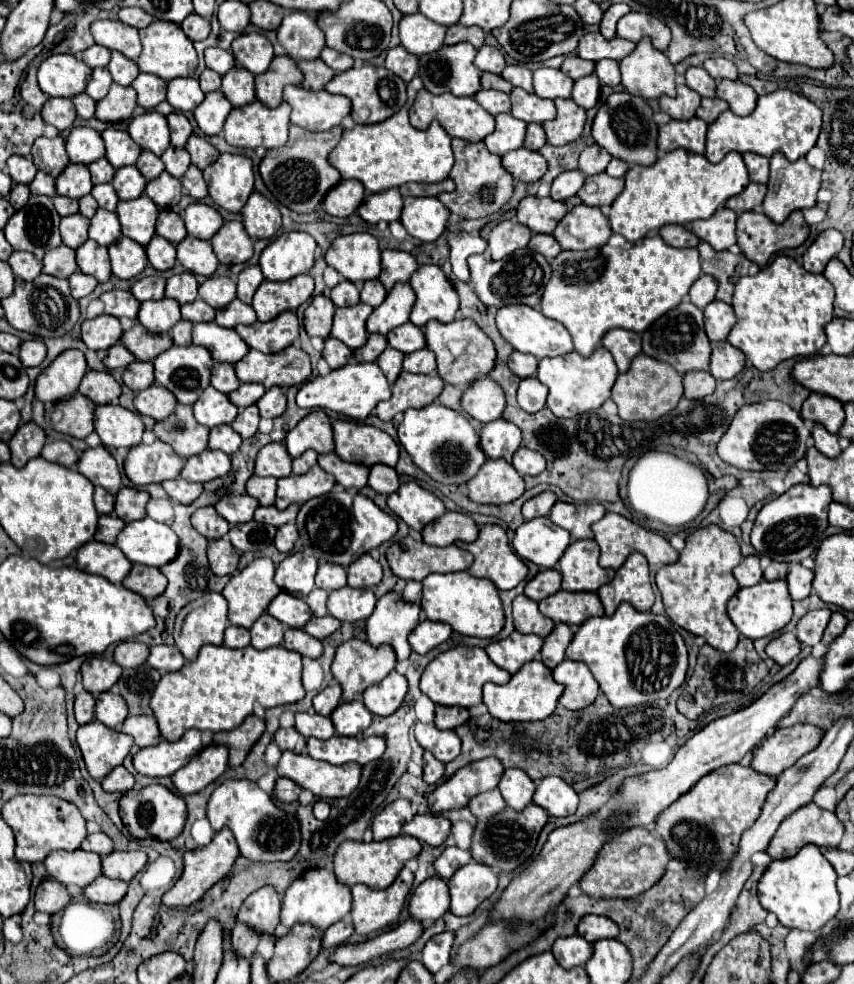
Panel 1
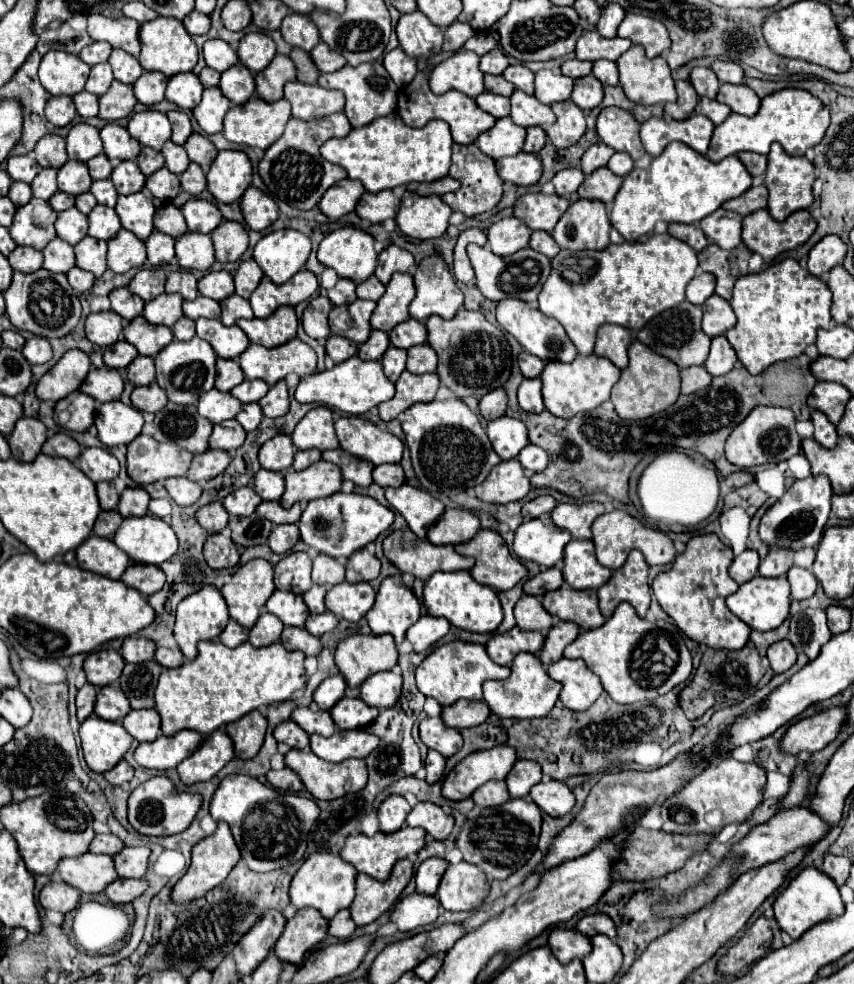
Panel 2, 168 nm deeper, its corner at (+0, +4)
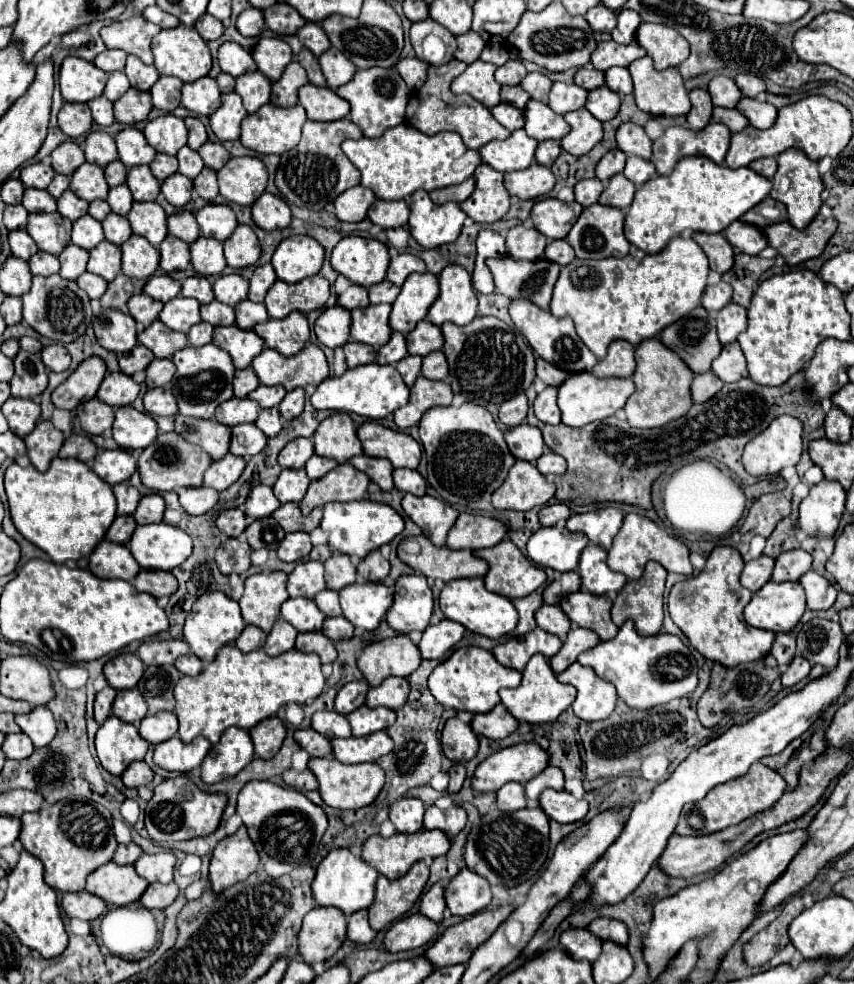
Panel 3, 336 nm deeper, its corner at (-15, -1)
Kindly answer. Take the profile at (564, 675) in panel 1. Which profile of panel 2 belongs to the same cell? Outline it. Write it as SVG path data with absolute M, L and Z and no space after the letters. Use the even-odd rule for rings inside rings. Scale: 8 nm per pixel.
M562 658L548 666L548 674L562 684L560 702L570 710L588 710L602 694L600 678L580 658Z

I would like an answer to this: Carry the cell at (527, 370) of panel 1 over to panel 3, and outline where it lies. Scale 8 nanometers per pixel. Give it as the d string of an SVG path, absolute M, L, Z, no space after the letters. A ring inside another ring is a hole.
M537 359L537 377L539 377L545 385L559 387L559 385L567 379L567 373L561 371L559 367L543 361L543 359Z

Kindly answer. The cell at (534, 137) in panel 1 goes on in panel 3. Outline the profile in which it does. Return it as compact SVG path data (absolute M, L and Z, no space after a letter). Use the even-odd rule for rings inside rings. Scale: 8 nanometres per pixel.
M543 141L543 143L539 143L539 147L537 147L535 159L537 159L539 165L551 167L551 165L555 163L555 159L559 157L559 153L561 153L559 141Z

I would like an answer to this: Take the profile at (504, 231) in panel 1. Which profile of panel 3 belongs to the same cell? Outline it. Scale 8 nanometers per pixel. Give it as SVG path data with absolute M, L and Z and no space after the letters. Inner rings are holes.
M517 225L507 233L507 255L513 259L527 259L537 261L543 259L543 251L549 239L541 235L537 229L527 229Z

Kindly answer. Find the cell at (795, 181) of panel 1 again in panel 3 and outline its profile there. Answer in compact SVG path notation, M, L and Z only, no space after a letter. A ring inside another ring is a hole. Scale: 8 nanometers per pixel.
M787 149L783 155L777 157L779 169L775 173L775 185L771 191L771 197L781 201L787 207L789 223L797 229L805 229L809 221L819 213L821 207L821 193L823 193L823 181L817 171L817 163L811 161L801 149Z

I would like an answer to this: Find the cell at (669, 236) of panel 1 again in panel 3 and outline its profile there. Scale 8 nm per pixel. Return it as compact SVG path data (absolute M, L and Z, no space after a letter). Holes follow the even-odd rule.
M693 233L693 239L705 251L711 271L717 271L719 275L723 275L733 267L735 253L733 253L731 243L723 237L723 233L719 233L719 235Z

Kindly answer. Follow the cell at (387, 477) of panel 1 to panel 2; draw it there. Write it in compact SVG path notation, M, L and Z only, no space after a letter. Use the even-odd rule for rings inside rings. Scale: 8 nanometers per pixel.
M380 464L380 466L374 466L372 470L372 476L374 476L374 482L382 488L400 488L404 484L404 472L402 472L402 466L400 464Z

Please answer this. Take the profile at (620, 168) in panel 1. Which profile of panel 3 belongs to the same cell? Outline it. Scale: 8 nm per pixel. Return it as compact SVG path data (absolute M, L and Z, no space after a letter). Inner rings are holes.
M631 155L627 159L627 165L625 165L623 173L625 173L627 179L631 179L631 183L635 183L637 187L641 187L645 181L649 181L655 175L655 167L653 167L651 161Z

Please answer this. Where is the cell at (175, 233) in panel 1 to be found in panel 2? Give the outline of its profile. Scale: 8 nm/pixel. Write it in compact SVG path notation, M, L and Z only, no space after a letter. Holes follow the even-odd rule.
M166 204L166 206L156 210L154 228L168 234L168 236L172 236L172 238L180 238L184 232L188 232L186 220L184 220L180 208L176 208L172 204Z

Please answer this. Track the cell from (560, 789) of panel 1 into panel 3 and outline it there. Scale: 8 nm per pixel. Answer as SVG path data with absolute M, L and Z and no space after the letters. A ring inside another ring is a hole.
M545 789L539 797L539 805L547 817L555 819L557 823L575 823L587 815L587 801L575 799L567 791Z

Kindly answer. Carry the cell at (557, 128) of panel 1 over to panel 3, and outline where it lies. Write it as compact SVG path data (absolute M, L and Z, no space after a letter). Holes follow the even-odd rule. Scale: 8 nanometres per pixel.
M587 109L571 111L571 113L565 113L563 117L571 125L571 131L561 139L563 151L581 157L601 141L603 123L595 119Z

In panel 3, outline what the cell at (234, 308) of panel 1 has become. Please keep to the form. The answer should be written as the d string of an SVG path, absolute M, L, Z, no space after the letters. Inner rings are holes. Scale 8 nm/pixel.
M249 299L241 301L235 307L235 315L237 315L237 327L241 327L241 329L253 329L257 323L263 323L269 319L265 305L253 303Z

